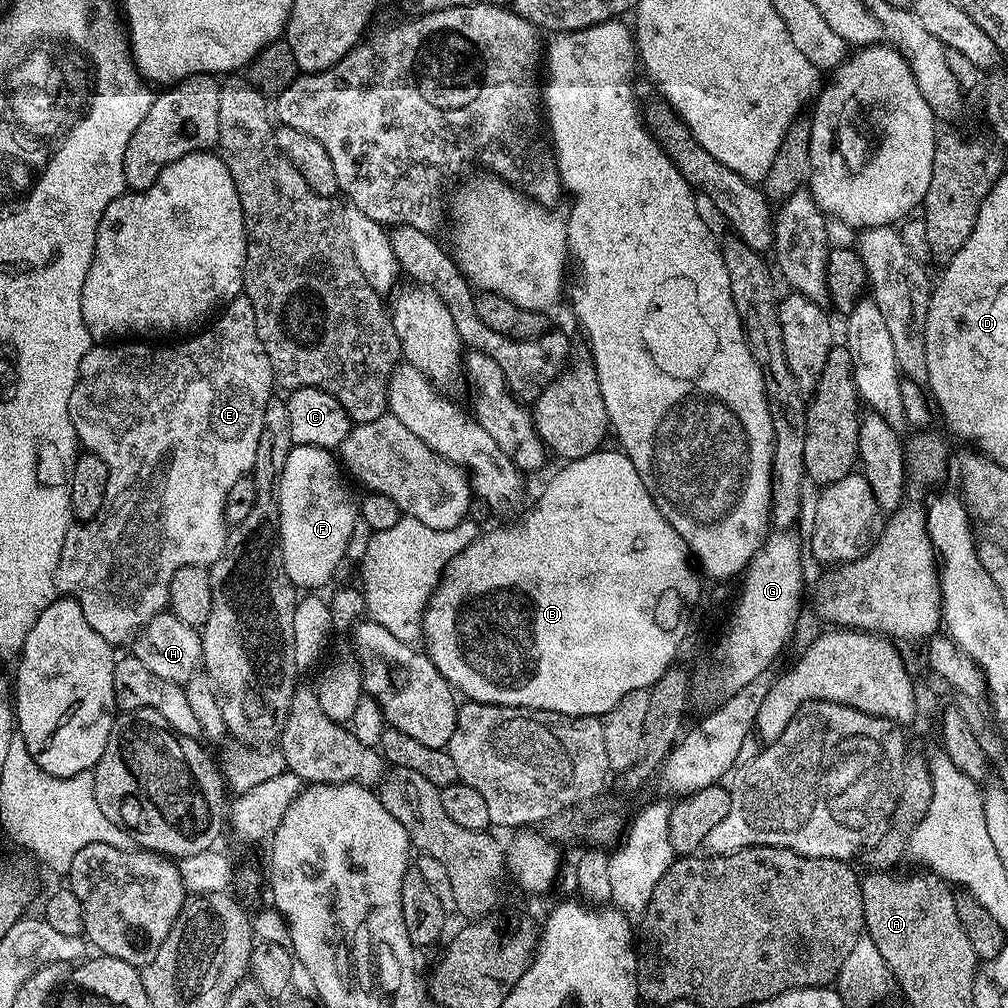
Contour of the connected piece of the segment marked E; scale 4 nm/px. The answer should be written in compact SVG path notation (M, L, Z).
M243 294L235 296L211 321L211 324L199 334L181 339L184 340L181 344L172 344L169 348L151 348L148 345L151 343L148 342L104 342L99 346L93 346L82 358L80 376L70 394L70 422L76 431L79 447L97 456L106 464L108 477L106 498L102 498L102 510L98 510L94 519L73 523L66 530L66 538L62 542L62 554L58 558L56 590L57 593L76 600L78 606L82 606L82 614L86 614L86 622L90 622L90 626L94 626L94 630L102 634L104 641L113 646L124 644L127 640L135 641L155 616L168 608L170 582L178 570L188 566L211 566L224 553L230 531L230 525L224 518L226 494L230 494L230 486L234 486L238 478L251 473L254 458L258 454L258 438L262 438L266 406L274 396L272 392L274 377L270 358L266 358L266 350L258 338L258 326L254 322L254 306L247 296Z

